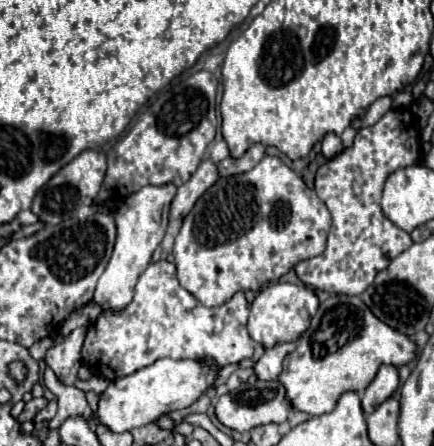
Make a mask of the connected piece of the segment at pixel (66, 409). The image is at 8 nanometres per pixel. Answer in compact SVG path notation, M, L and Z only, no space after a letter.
M46 368L44 372L44 386L52 390L54 396L58 398L58 412L50 420L50 428L58 428L70 416L90 416L92 414L86 402L86 392L82 392L80 388L62 384L50 368Z

